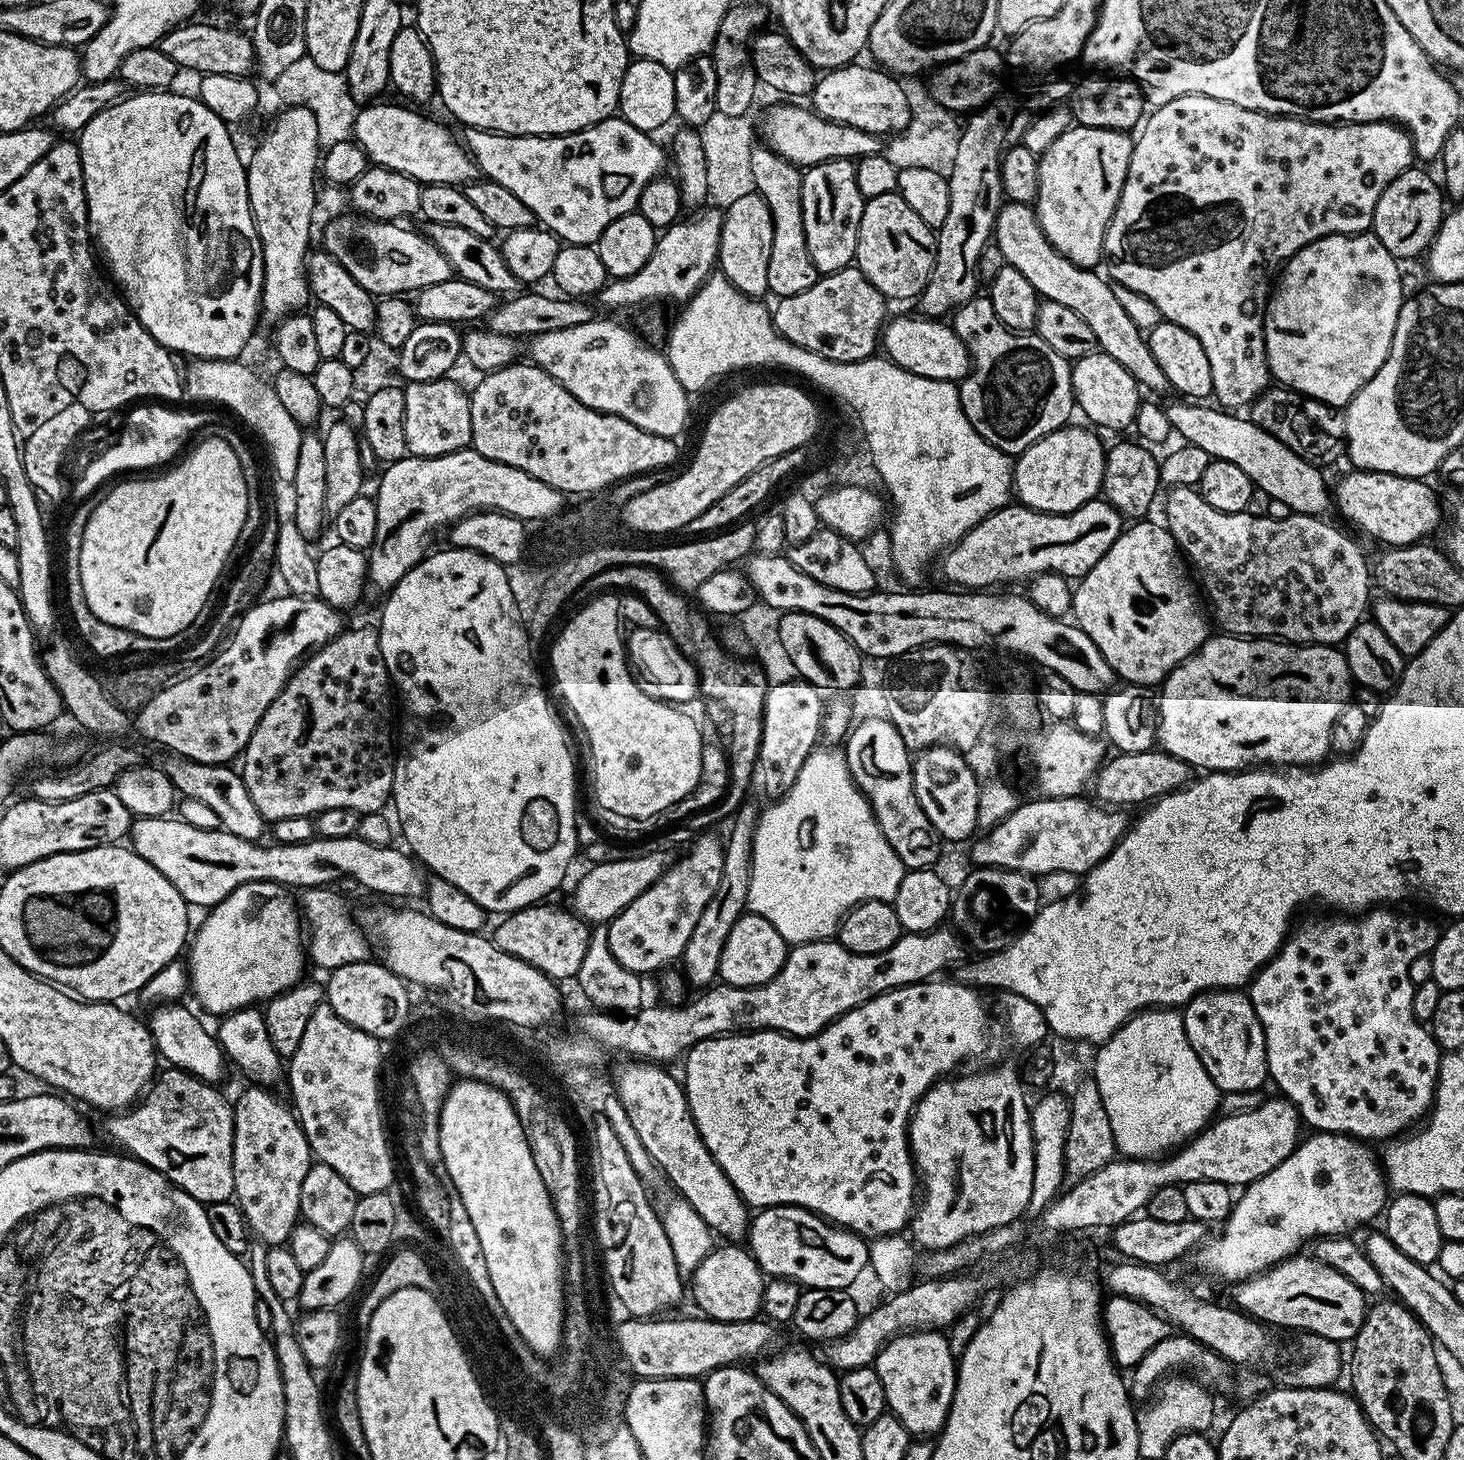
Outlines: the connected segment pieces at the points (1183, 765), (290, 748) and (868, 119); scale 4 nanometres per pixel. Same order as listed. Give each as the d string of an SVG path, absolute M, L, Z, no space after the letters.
M1159 750L1121 752L1113 757L1113 760L1112 757L1105 759L1094 777L1097 796L1095 799L1104 806L1128 806L1124 804L1144 806L1166 794L1177 792L1190 780L1190 769L1186 762Z
M375 627L352 628L341 630L330 642L315 649L297 667L296 671L288 678L284 689L276 695L274 702L262 714L262 718L256 723L254 734L250 742L244 747L242 761L242 775L246 782L246 790L250 790L250 798L254 798L254 806L258 806L258 814L264 816L265 821L275 822L282 818L294 818L295 816L315 817L328 808L349 808L357 814L365 812L378 812L391 801L392 783L394 782L394 770L396 761L392 752L392 696L394 700L394 688L388 678L386 662L382 662L382 650L380 649L380 634Z
M861 62L845 64L842 68L825 71L817 79L810 93L810 104L817 116L849 124L863 132L897 134L903 131L911 118L911 108L899 86L899 79L879 67L867 68Z

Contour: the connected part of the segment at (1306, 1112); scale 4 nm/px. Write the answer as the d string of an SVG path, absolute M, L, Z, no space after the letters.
M1377 906L1355 918L1348 914L1332 914L1329 920L1308 920L1297 930L1296 936L1294 932L1285 939L1276 951L1276 955L1250 981L1246 995L1252 1001L1254 1010L1258 1014L1258 1022L1264 1031L1271 1083L1274 1082L1280 1087L1279 1095L1293 1104L1298 1110L1301 1121L1307 1127L1309 1124L1309 1129L1343 1134L1361 1142L1373 1142L1372 1140L1388 1142L1407 1133L1413 1126L1419 1125L1429 1115L1432 1100L1436 1097L1436 1079L1440 1073L1442 1049L1432 1037L1431 1031L1414 1018L1412 1010L1414 986L1410 982L1408 967L1410 962L1414 962L1414 958L1431 953L1439 941L1441 929L1435 928L1424 916L1399 916L1392 911L1396 910Z

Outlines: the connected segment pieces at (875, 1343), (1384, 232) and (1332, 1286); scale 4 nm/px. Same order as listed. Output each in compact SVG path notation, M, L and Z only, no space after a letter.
M955 1274L939 1279L920 1278L908 1289L891 1293L885 1304L877 1306L873 1312L868 1312L857 1319L854 1330L842 1338L831 1341L827 1345L827 1363L841 1373L855 1368L869 1367L875 1361L880 1349L895 1336L915 1332L917 1330L944 1330L947 1324L955 1322L956 1318L980 1295L984 1288L992 1284L988 1276L968 1276L972 1274Z
M1420 166L1407 168L1386 190L1382 190L1382 198L1378 198L1378 206L1374 206L1374 218L1371 231L1390 250L1390 254L1401 261L1411 256L1427 253L1428 245L1440 229L1440 221L1446 215L1446 197L1441 185L1436 184L1423 172Z
M1308 1254L1290 1256L1249 1280L1239 1281L1235 1288L1235 1307L1252 1319L1268 1326L1277 1324L1280 1328L1301 1328L1301 1333L1337 1342L1355 1339L1370 1307L1366 1293L1358 1290L1350 1278L1338 1274L1338 1270L1330 1270L1330 1266Z

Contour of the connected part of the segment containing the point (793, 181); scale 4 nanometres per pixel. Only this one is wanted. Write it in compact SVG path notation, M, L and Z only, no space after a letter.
M767 146L753 147L750 163L753 170L752 187L759 196L766 198L766 206L770 206L770 218L774 218L774 243L766 273L768 291L776 298L802 294L802 290L810 290L810 286L814 286L818 273L807 250L806 233L803 230L801 169Z

